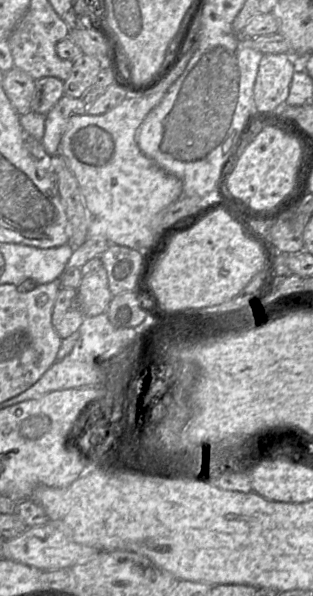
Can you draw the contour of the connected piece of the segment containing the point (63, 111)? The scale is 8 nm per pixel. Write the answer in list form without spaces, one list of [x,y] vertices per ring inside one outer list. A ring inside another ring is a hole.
[[[64,95],[46,114],[45,133],[41,142],[47,158],[59,153],[61,139],[69,126],[70,119],[86,112],[87,105],[82,98]]]

